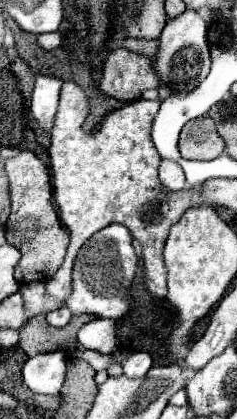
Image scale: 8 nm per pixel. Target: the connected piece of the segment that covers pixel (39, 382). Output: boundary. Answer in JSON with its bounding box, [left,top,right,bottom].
[22,351,68,395]

